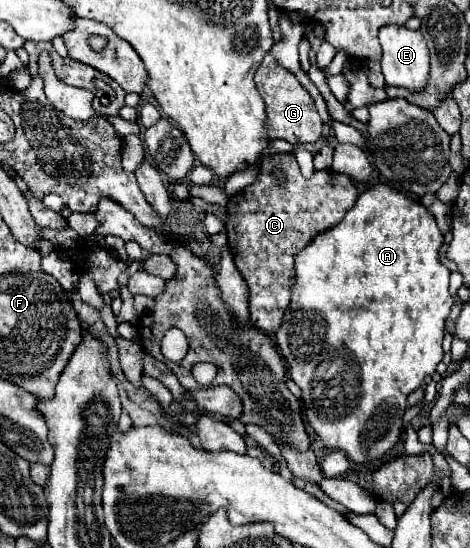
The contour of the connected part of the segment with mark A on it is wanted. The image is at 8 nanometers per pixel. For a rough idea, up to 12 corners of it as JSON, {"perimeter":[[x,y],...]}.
{"perimeter":[[371,185],[295,257],[275,345],[327,449],[401,441],[453,299]]}

